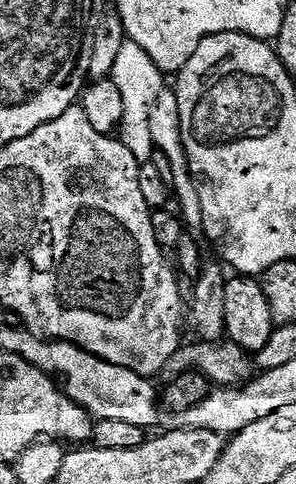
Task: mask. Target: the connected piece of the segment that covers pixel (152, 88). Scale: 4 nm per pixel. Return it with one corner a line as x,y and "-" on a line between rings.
127,39
115,60
110,78
123,97
124,117
120,123
119,140
135,156
138,164
146,164
156,152
151,139
150,115
155,100
165,88
164,74
137,43

